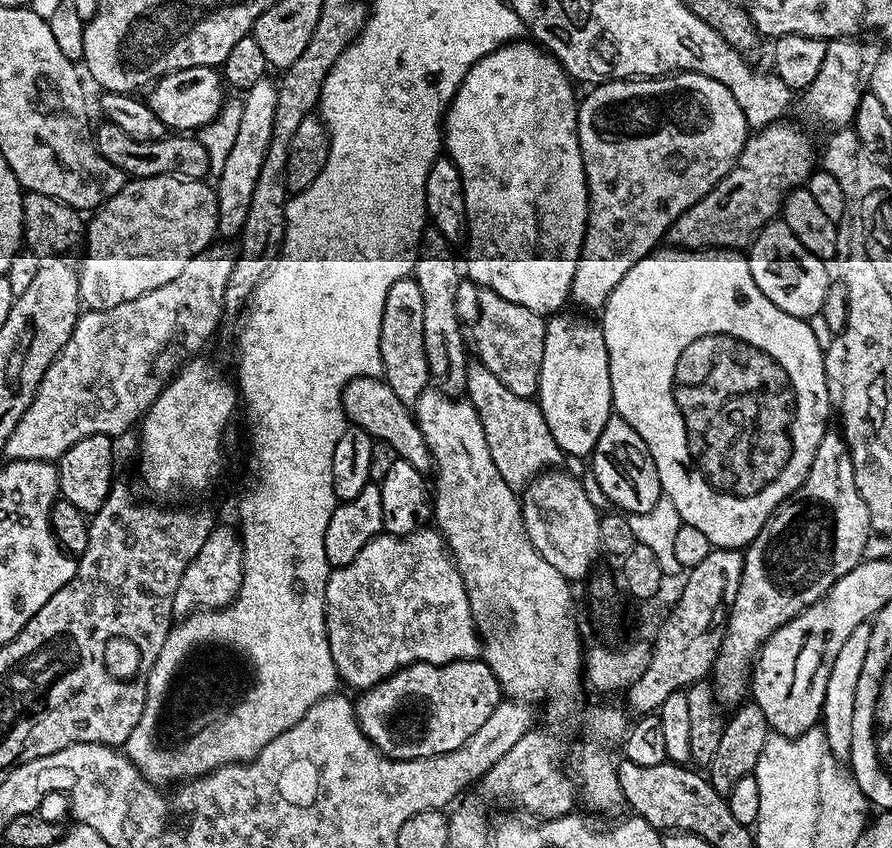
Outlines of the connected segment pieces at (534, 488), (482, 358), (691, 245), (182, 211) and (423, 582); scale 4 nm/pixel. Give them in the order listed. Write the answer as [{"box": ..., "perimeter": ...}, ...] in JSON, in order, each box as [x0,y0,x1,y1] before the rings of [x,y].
[{"box":[522,470,601,582],"perimeter":[[[549,470],[535,476],[522,493],[522,518],[534,550],[558,570],[569,582],[577,582],[592,568],[596,555],[601,555],[598,522],[601,513],[588,497],[588,492],[564,470]]]},{"box":[456,278,545,397],"perimeter":[[[467,278],[461,279],[458,286],[456,309],[467,343],[478,363],[486,366],[486,370],[490,370],[502,386],[514,390],[514,394],[535,397],[539,390],[539,370],[545,349],[545,317],[534,310],[526,310],[526,306],[506,302],[502,294],[494,294],[494,290]]]},{"box":[667,122,818,252],"perimeter":[[[788,122],[753,131],[740,151],[736,167],[669,226],[667,243],[672,243],[669,245],[673,249],[689,252],[747,249],[757,234],[781,215],[788,193],[807,185],[817,164],[818,152],[812,149],[811,138],[795,132]]]},{"box":[78,176,218,312],"perimeter":[[[137,176],[129,179],[110,198],[105,204],[100,205],[91,213],[90,219],[86,224],[86,248],[88,244],[88,253],[84,256],[84,261],[79,261],[78,271],[80,274],[80,303],[85,309],[97,312],[98,310],[110,310],[114,306],[122,306],[122,302],[130,302],[150,290],[158,290],[158,286],[166,286],[166,282],[174,282],[174,277],[186,267],[186,262],[194,258],[202,250],[206,250],[213,243],[212,239],[217,239],[216,223],[218,222],[218,198],[216,197],[215,187],[204,180],[188,180],[184,176]]]},{"box":[324,526,482,690],"perimeter":[[[421,526],[415,532],[405,536],[387,534],[375,536],[370,542],[366,542],[366,546],[362,546],[362,550],[359,552],[358,558],[354,558],[354,562],[341,568],[331,569],[324,594],[324,618],[336,675],[343,683],[345,680],[350,687],[356,688],[355,690],[373,688],[379,680],[393,676],[399,668],[405,668],[407,664],[448,664],[452,660],[475,660],[482,652],[480,637],[476,634],[476,624],[472,620],[470,602],[466,598],[466,586],[462,582],[456,564],[452,561],[452,553],[449,552],[447,544],[444,543],[443,536],[432,526]]]}]

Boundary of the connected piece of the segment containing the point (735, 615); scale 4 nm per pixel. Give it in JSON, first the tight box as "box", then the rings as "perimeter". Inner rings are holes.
{"box":[710,430,871,706],"perimeter":[[[829,430],[825,432],[822,442],[818,442],[818,454],[814,454],[814,462],[810,462],[810,470],[802,486],[798,486],[794,494],[787,496],[776,507],[776,512],[765,522],[762,530],[743,549],[742,582],[738,586],[732,607],[728,610],[728,625],[724,628],[722,646],[710,673],[712,689],[716,691],[716,701],[721,706],[739,706],[745,703],[750,692],[752,665],[760,647],[786,622],[818,602],[818,598],[827,594],[830,586],[838,582],[838,578],[850,574],[854,566],[862,563],[864,547],[871,535],[870,514],[854,482],[854,462],[850,458],[848,443],[839,431]]]}

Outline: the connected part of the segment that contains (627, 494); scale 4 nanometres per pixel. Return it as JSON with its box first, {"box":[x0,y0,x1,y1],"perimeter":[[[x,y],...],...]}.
{"box":[590,414,662,516],"perimeter":[[[612,414],[598,437],[590,462],[592,476],[600,487],[600,492],[609,500],[609,505],[615,506],[625,514],[637,516],[646,514],[646,510],[654,510],[654,506],[662,498],[658,470],[654,466],[654,458],[642,442],[638,430],[630,426],[622,417]]]}

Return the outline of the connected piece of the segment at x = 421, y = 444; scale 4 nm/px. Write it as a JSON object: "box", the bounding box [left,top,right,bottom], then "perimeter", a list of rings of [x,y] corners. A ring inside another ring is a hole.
{"box":[344,376,433,474],"perimeter":[[[356,376],[344,388],[344,415],[355,427],[366,430],[371,434],[373,441],[383,442],[394,446],[397,457],[406,462],[410,462],[414,466],[414,470],[425,474],[433,471],[432,455],[426,446],[426,438],[422,438],[422,430],[416,425],[416,418],[413,409],[409,405],[404,404],[398,394],[394,394],[394,390],[390,390],[390,386],[384,383],[383,379],[375,376]]]}

